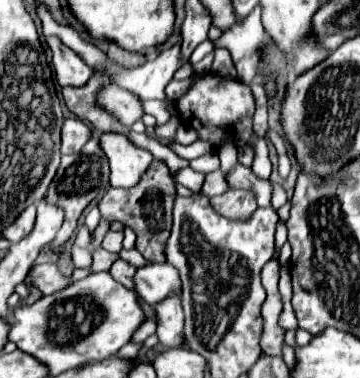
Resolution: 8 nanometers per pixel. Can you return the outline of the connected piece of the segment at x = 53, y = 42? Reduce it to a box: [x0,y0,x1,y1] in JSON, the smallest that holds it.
[47,38,95,86]

